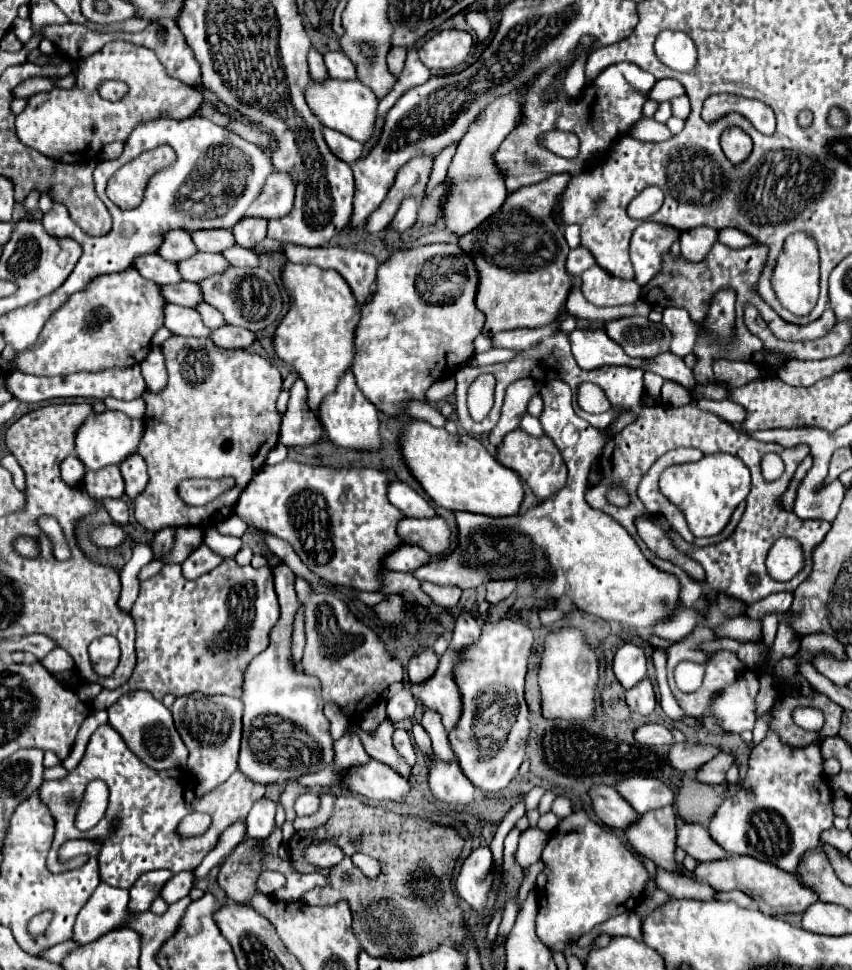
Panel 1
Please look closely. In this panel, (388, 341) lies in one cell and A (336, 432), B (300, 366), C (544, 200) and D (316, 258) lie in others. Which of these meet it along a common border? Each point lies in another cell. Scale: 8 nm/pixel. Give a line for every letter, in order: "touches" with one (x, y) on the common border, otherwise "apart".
A: touches (362, 392)
B: touches (353, 338)
C: touches (477, 284)
D: touches (372, 288)

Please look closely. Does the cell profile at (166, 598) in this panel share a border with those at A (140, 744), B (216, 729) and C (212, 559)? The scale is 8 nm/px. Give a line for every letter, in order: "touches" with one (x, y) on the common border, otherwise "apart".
A: touches (133, 691)
B: touches (208, 694)
C: touches (198, 576)

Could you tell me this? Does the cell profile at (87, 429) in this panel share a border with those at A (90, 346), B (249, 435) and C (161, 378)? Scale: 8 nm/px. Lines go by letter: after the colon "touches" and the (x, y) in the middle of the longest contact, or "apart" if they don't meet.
A: apart
B: touches (142, 435)
C: apart

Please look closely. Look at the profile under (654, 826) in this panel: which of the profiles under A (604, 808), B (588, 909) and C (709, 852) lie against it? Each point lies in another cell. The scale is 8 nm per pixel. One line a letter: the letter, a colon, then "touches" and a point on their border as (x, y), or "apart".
A: touches (632, 822)
B: touches (633, 851)
C: touches (675, 835)

